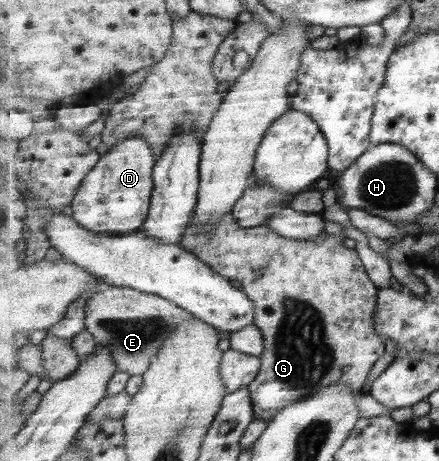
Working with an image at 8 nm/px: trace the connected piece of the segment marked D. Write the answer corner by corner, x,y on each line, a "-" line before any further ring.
140,136
113,146
85,177
72,200
71,215
82,227
96,233
127,236
141,230
147,220
154,189
157,160
149,143

